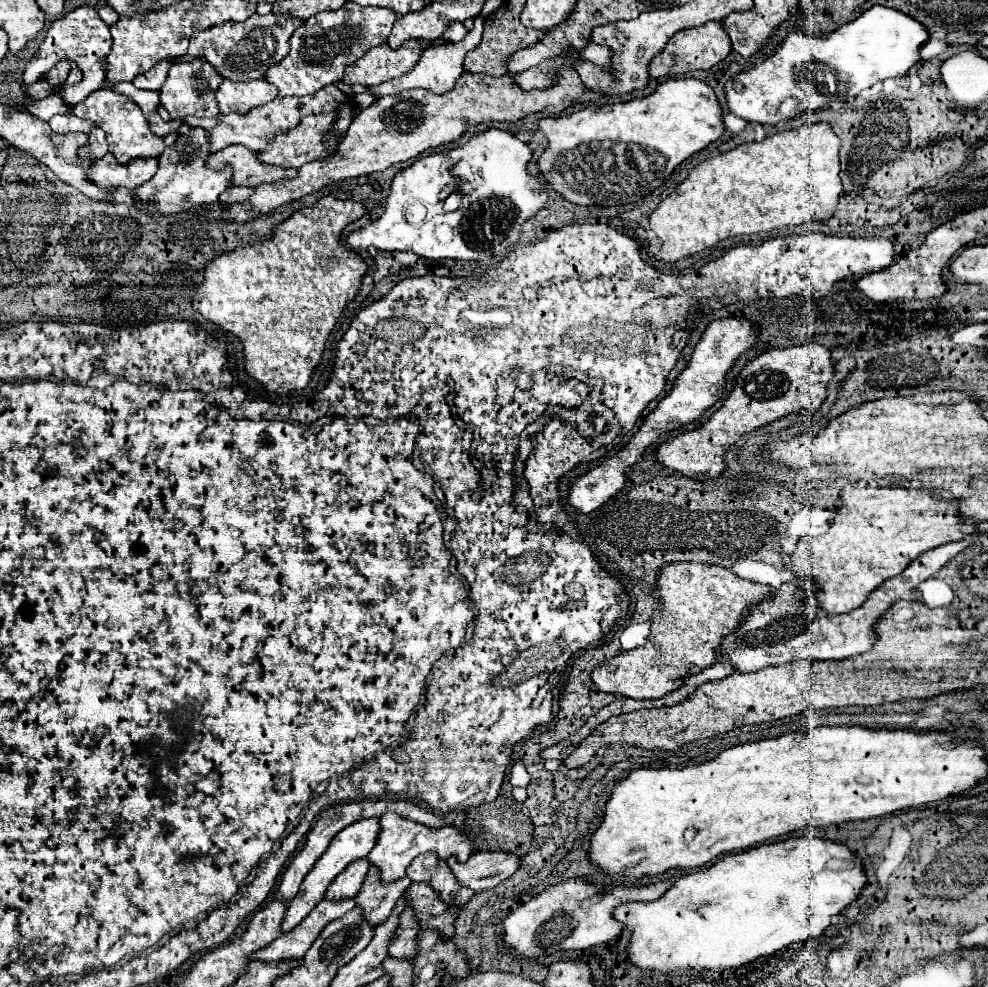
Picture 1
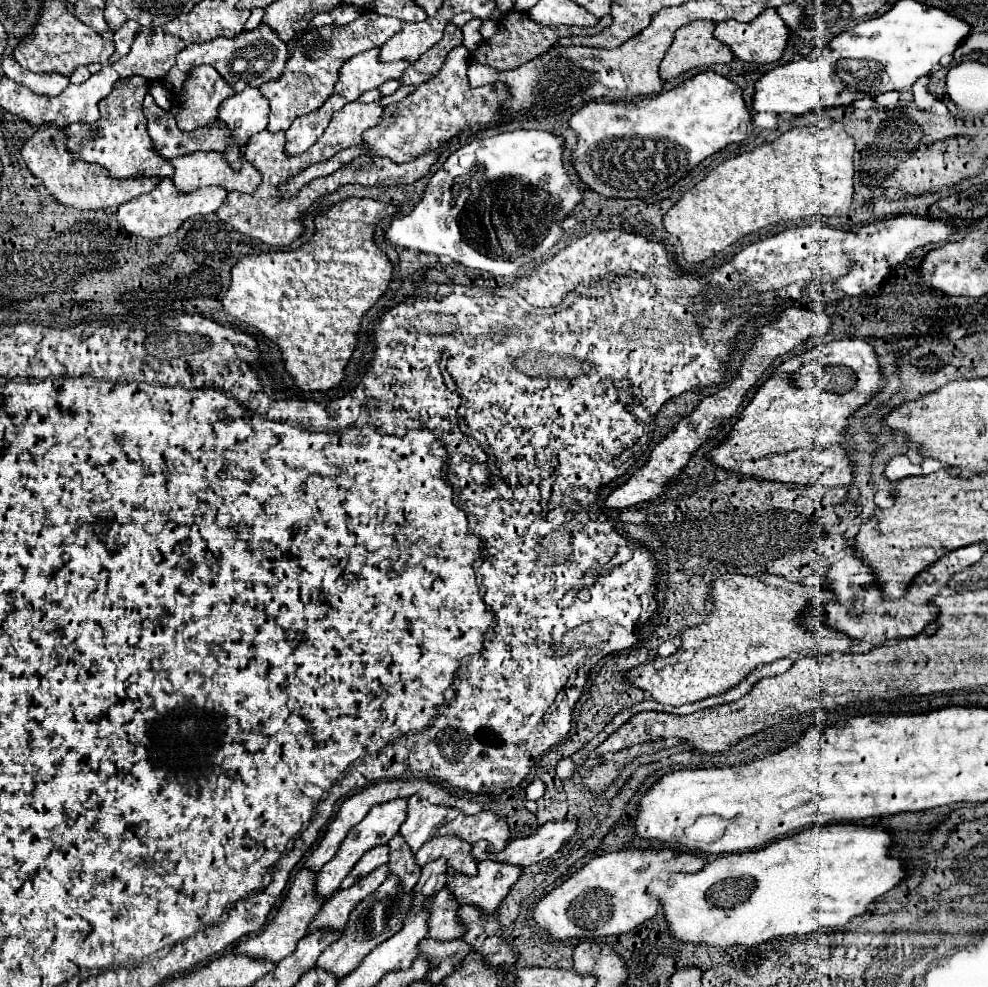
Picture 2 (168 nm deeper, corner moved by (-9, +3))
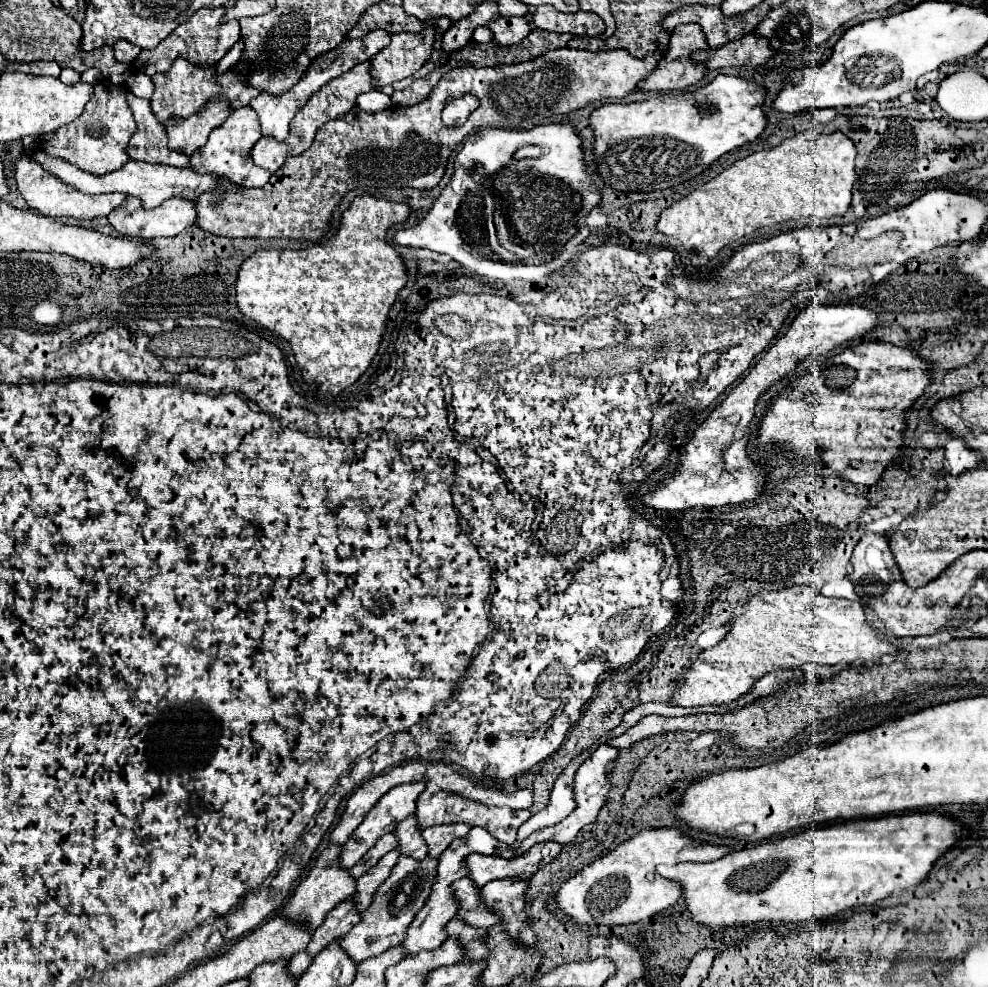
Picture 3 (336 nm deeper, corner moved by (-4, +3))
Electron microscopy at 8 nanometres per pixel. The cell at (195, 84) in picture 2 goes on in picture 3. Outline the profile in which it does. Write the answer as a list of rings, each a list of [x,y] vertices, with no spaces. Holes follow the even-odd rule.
[[[212,101],[208,103],[198,115],[188,119],[174,119],[166,131],[168,131],[168,145],[174,151],[192,155],[196,149],[200,149],[206,143],[206,137],[212,129],[222,125],[226,117],[230,115],[228,101]]]

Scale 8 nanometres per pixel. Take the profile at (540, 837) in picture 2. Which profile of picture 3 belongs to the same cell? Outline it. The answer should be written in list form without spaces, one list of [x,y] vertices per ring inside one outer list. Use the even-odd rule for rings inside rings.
[[[600,745],[600,747],[592,753],[592,757],[590,757],[590,759],[586,759],[586,761],[580,765],[580,769],[576,771],[576,779],[574,779],[576,809],[574,809],[574,811],[572,811],[566,819],[562,819],[560,823],[556,823],[556,825],[552,825],[552,827],[544,827],[544,829],[540,829],[540,831],[534,831],[528,839],[524,839],[524,841],[522,841],[522,845],[518,847],[518,851],[516,851],[514,847],[504,847],[504,849],[502,849],[502,857],[512,859],[512,857],[516,857],[516,855],[524,853],[526,849],[530,849],[534,843],[542,843],[542,841],[568,843],[568,841],[572,841],[572,839],[578,835],[578,831],[580,831],[582,827],[586,827],[586,825],[594,823],[594,821],[596,821],[596,817],[598,817],[598,811],[600,811],[600,809],[602,809],[602,805],[606,803],[608,793],[610,793],[610,789],[612,789],[612,783],[610,783],[610,777],[608,777],[608,773],[610,773],[608,765],[610,765],[610,763],[614,763],[616,759],[618,759],[618,749],[614,749],[612,745]]]

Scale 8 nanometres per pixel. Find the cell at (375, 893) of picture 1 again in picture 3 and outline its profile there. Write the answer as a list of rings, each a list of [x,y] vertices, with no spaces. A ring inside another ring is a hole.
[[[414,815],[406,817],[394,831],[400,841],[400,851],[402,855],[414,857],[414,859],[424,859],[426,857],[426,841],[422,841],[422,831],[418,829],[418,819]]]

